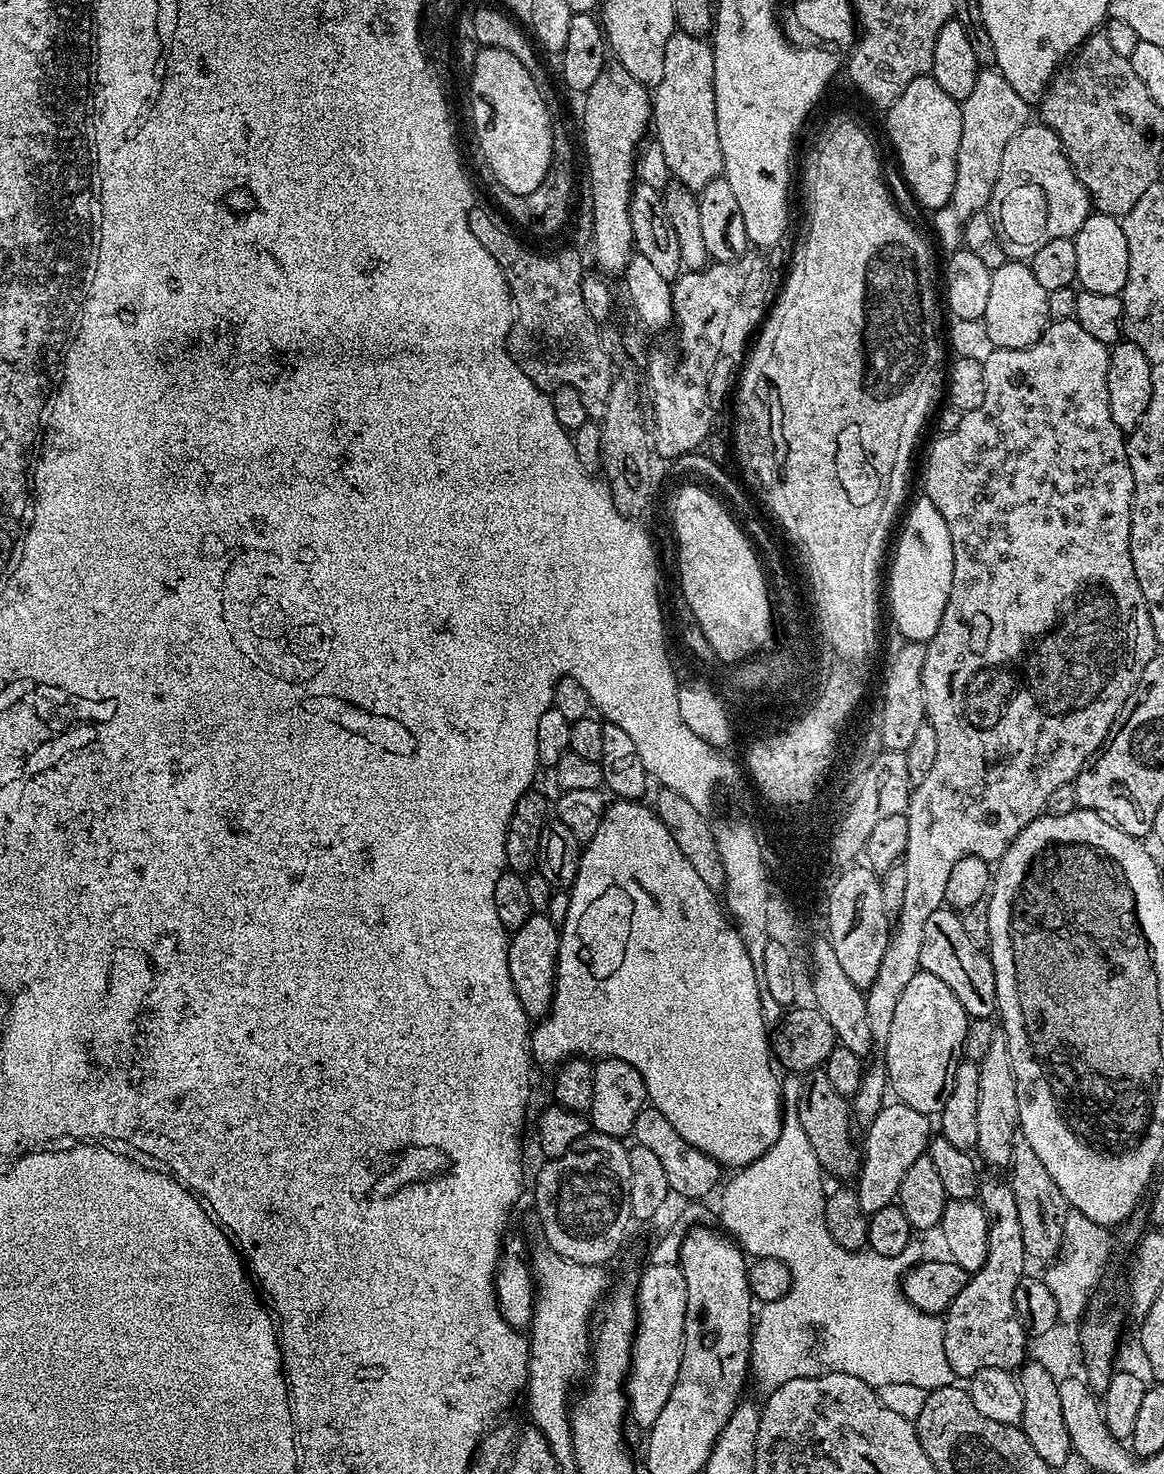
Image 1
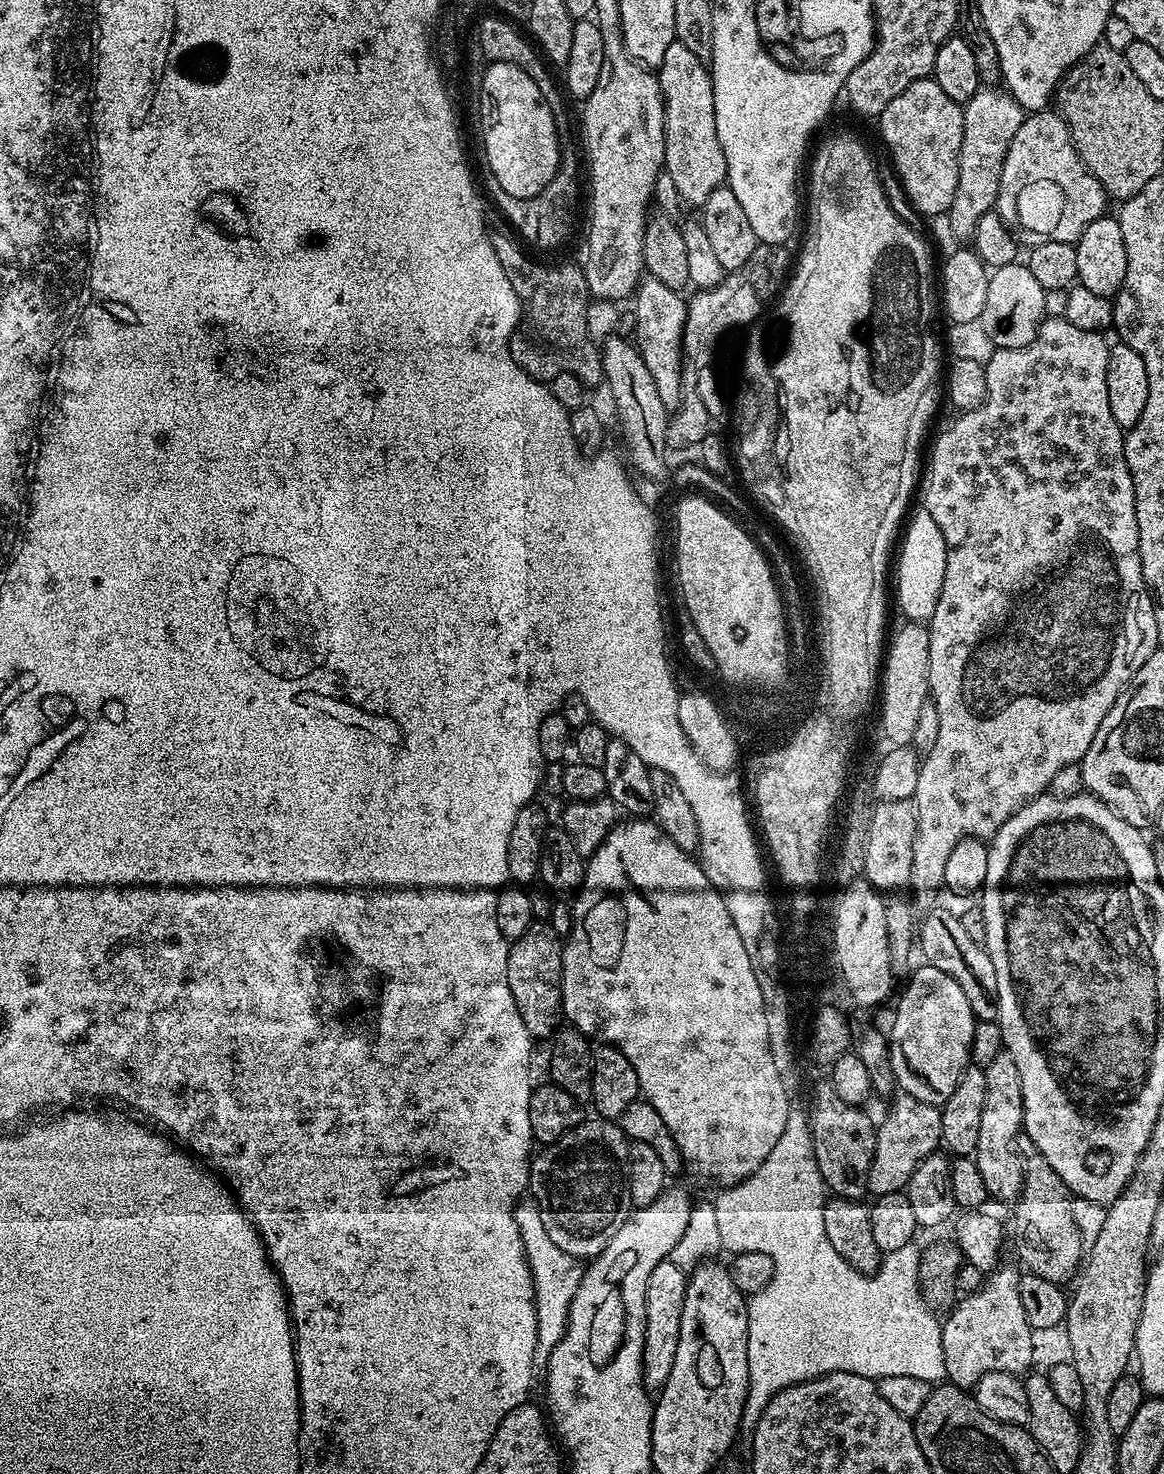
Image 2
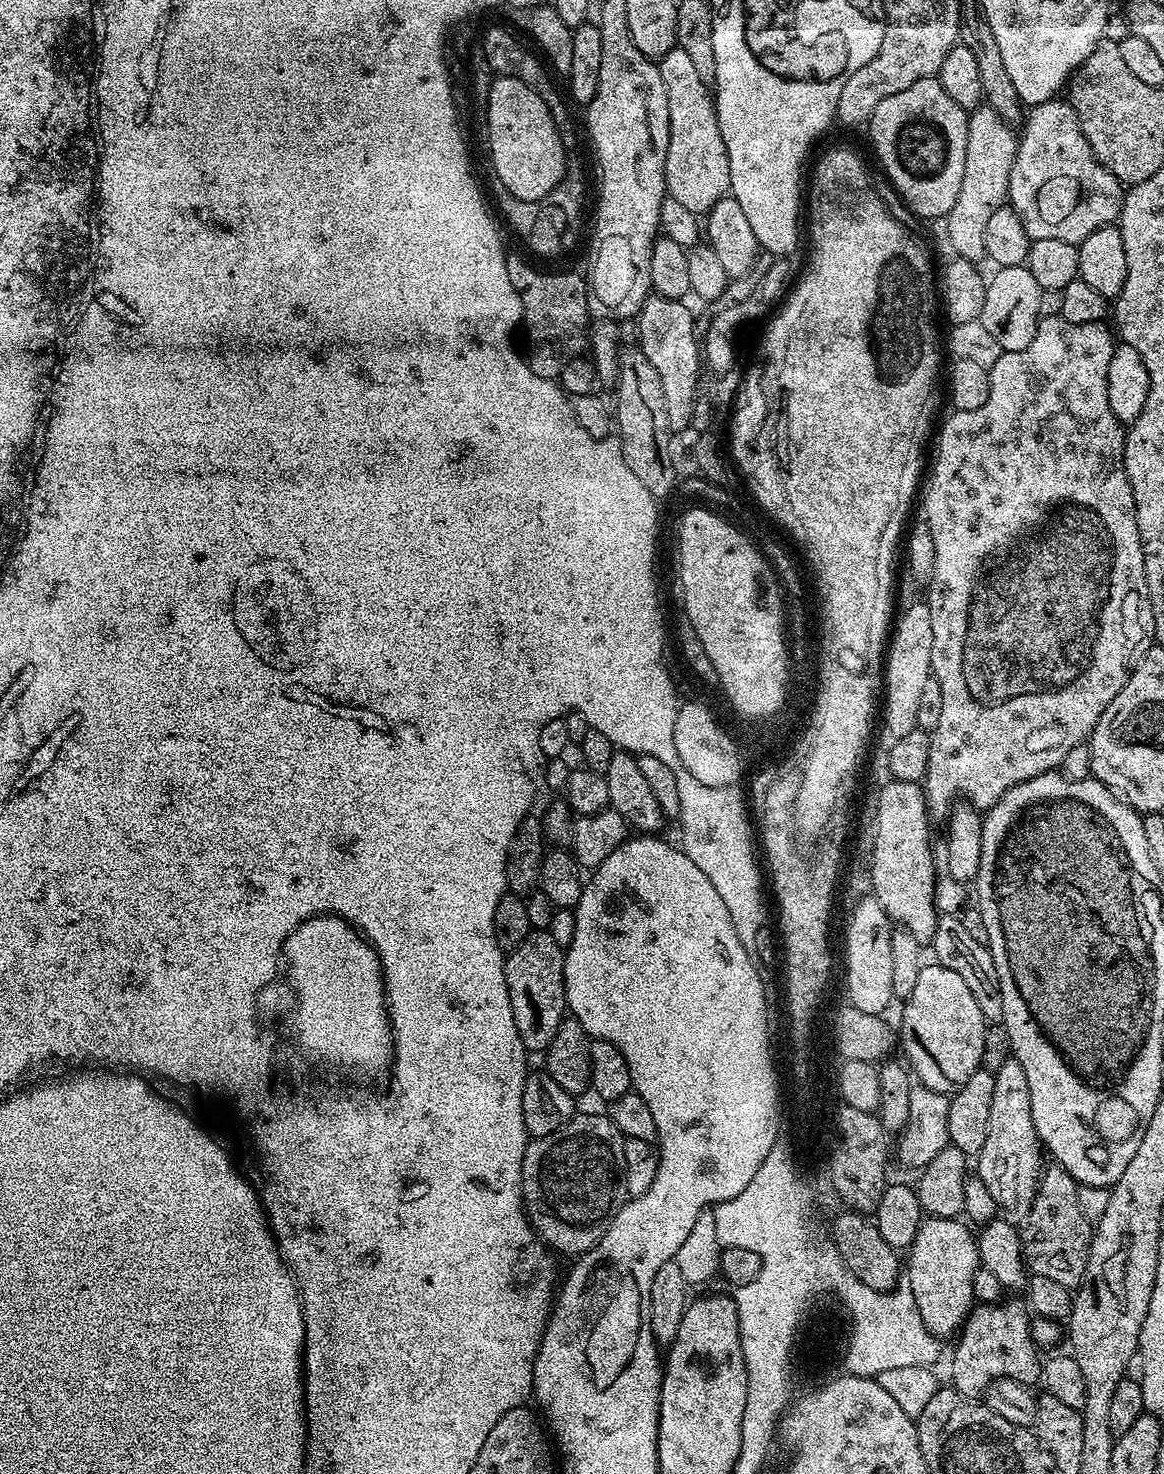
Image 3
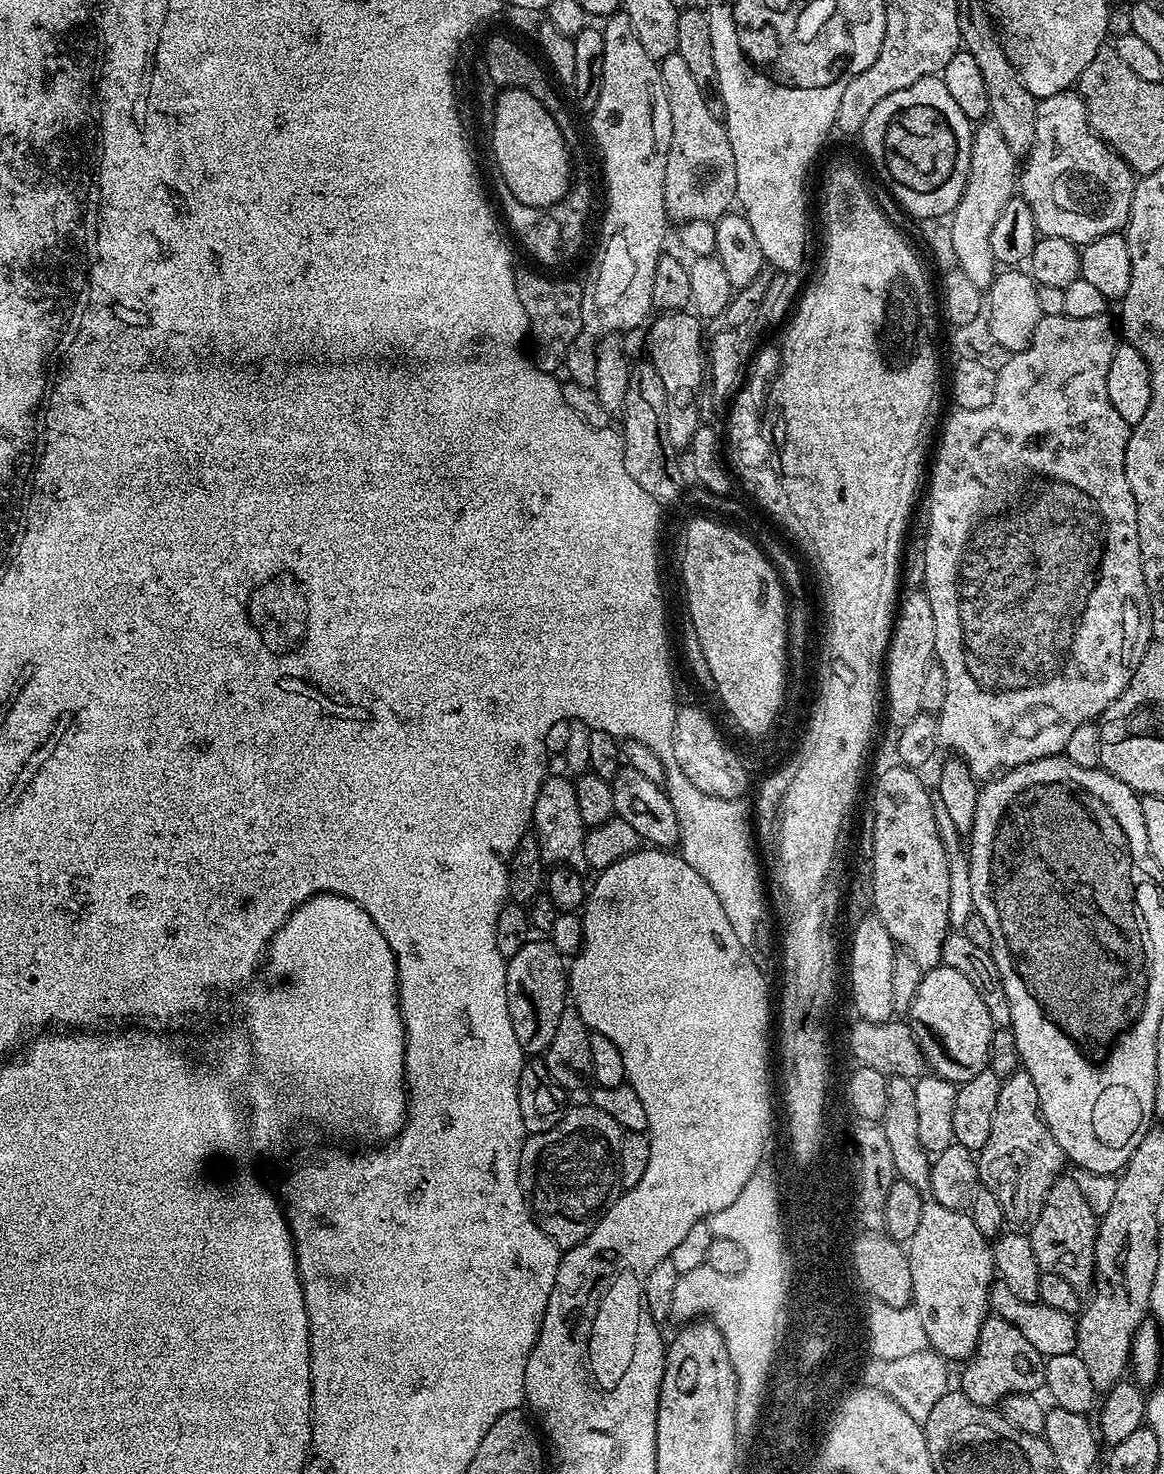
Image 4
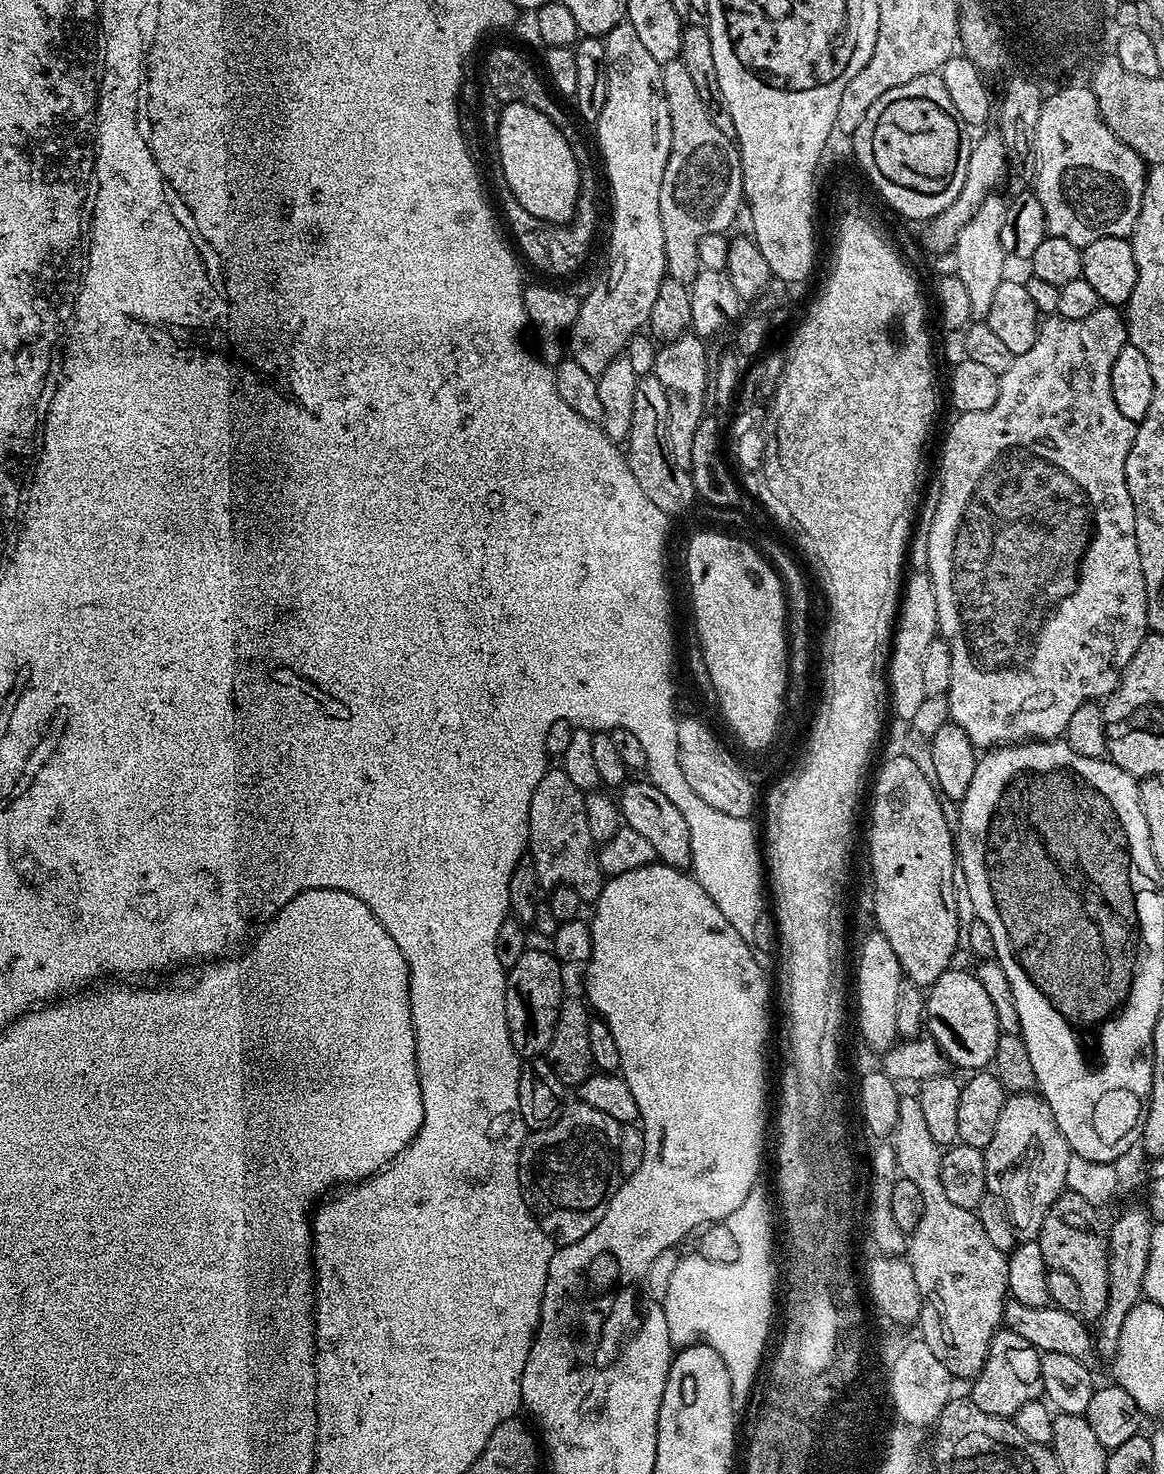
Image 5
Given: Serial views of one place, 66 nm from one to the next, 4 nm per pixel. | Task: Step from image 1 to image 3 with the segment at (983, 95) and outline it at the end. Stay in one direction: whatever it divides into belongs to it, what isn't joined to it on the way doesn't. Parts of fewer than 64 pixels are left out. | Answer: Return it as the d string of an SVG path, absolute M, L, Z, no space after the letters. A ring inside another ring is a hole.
M981 106L968 112L966 130L966 167L962 170L962 190L950 206L948 229L950 242L956 256L973 262L985 259L986 222L994 215L994 210L1005 207L1008 198L1010 170L1014 166L1018 136L1013 125L1008 124L990 107Z

